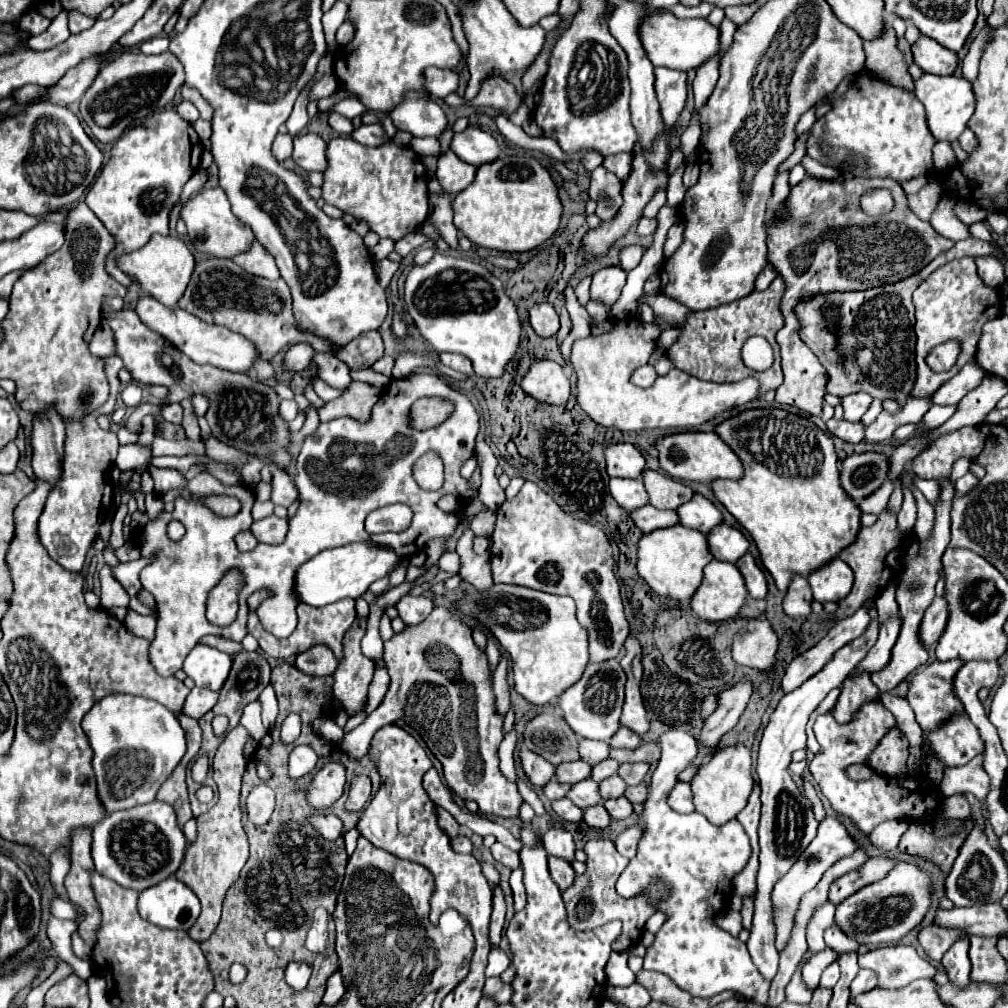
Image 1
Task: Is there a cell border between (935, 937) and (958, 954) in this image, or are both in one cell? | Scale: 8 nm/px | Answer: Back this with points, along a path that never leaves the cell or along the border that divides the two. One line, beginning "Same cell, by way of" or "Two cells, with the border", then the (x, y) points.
Two cells, with the border (940, 965), (942, 958), (944, 957), (944, 954), (946, 954), (946, 952), (952, 947), (953, 941), (956, 941), (957, 937), (965, 935)

